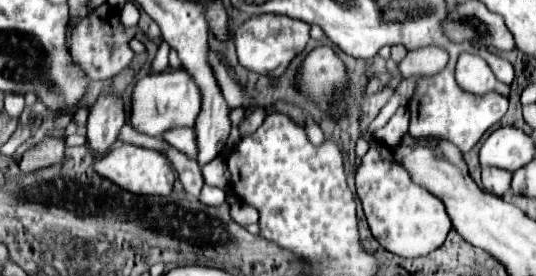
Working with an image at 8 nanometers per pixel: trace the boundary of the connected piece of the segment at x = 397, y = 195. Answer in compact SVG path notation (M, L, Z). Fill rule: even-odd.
M421 76L403 78L399 82L399 86L393 90L391 100L381 108L379 116L371 122L371 126L365 134L367 140L371 142L371 148L363 156L361 166L357 168L357 176L355 176L357 194L361 198L361 206L363 206L367 224L369 224L375 240L387 252L393 252L403 258L419 258L419 256L431 254L433 250L443 246L443 242L451 230L451 218L445 210L443 200L437 198L435 194L431 194L427 188L415 184L411 174L407 174L407 170L395 162L391 148L373 138L373 130L377 126L385 126L399 106L409 104L409 100L413 98L413 92L417 90L419 78Z

